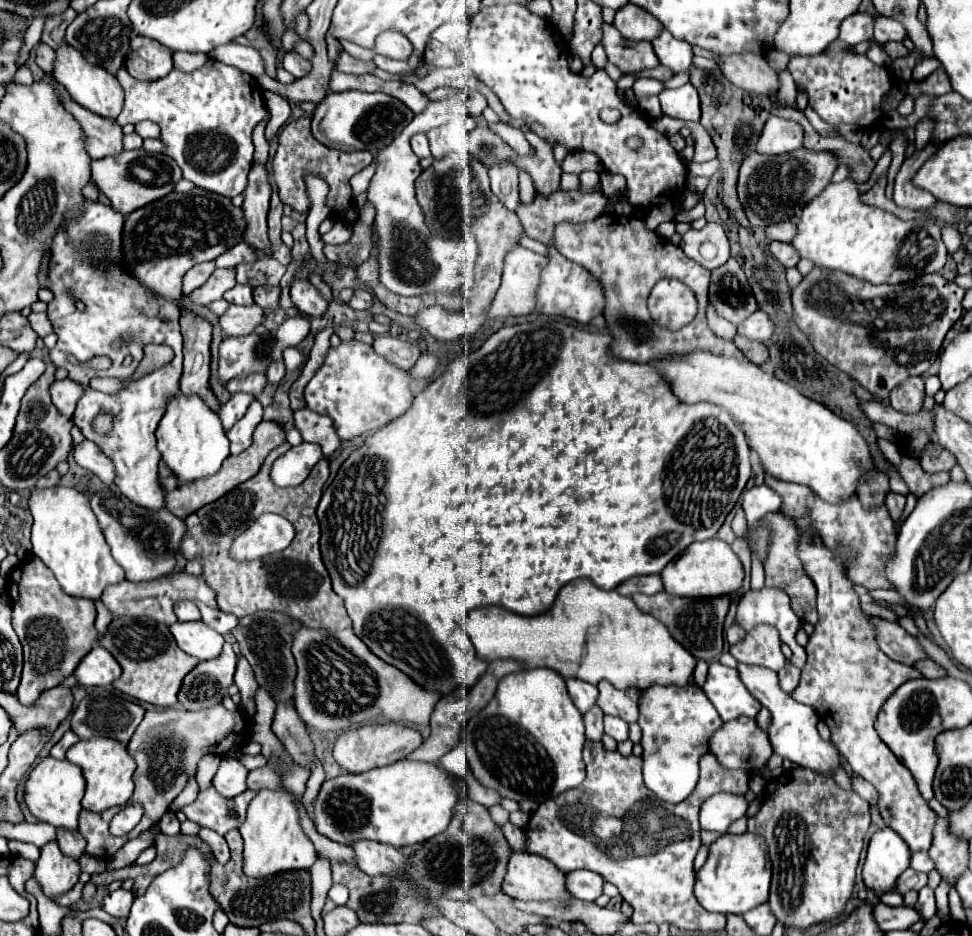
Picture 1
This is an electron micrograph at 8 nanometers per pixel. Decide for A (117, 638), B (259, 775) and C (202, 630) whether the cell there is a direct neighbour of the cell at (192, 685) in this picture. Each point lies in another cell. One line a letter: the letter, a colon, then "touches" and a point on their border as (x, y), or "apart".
A: touches (181, 683)
B: apart
C: touches (215, 657)

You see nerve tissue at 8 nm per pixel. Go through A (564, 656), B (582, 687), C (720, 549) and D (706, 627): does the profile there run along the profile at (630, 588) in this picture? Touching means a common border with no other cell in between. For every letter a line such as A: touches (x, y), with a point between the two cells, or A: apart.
A: touches (622, 594)
B: apart
C: touches (661, 581)
D: touches (647, 594)

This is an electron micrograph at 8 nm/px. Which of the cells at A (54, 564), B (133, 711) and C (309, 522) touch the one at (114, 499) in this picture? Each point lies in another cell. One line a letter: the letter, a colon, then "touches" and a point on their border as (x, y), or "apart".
A: touches (105, 538)
B: apart
C: touches (184, 536)

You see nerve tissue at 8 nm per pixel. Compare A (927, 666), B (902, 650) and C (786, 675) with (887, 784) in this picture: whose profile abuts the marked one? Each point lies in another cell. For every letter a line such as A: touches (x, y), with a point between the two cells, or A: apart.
A: touches (918, 669)
B: touches (881, 648)
C: touches (798, 682)

